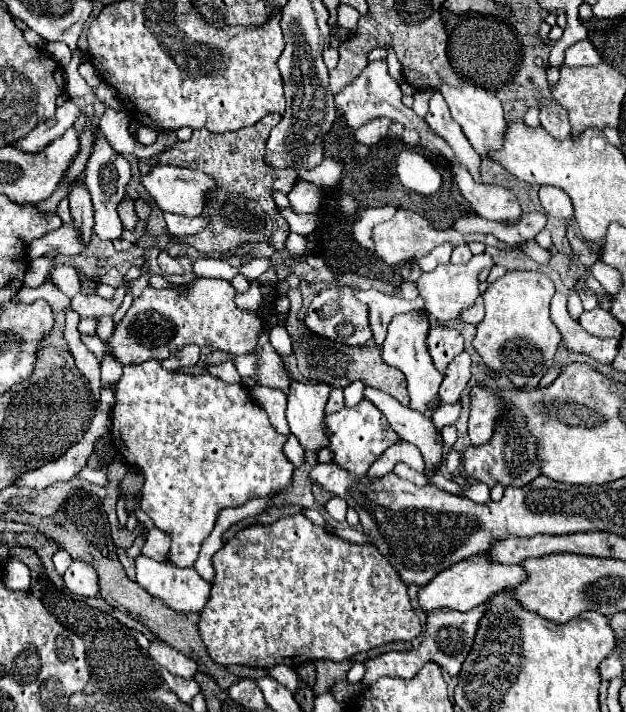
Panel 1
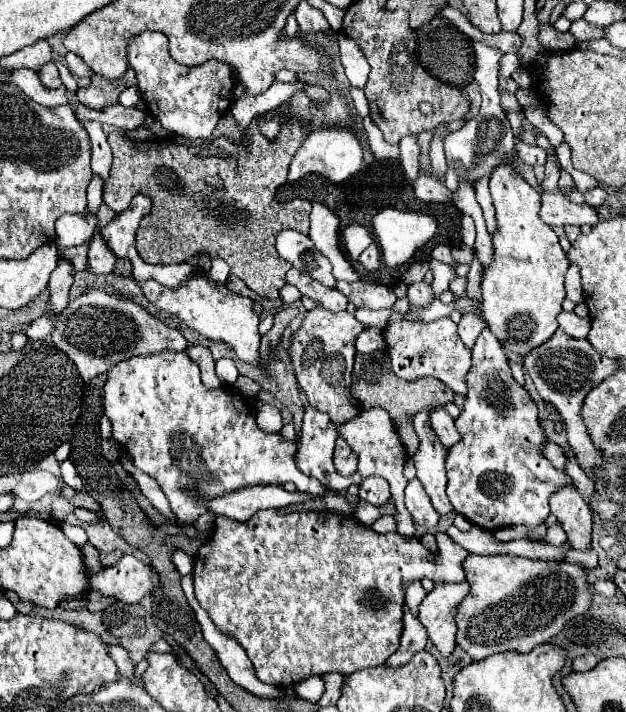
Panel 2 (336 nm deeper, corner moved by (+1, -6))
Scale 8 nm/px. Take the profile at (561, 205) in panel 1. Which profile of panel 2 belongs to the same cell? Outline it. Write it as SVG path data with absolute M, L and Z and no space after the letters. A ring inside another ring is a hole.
M594 187L594 189L590 189L588 193L584 193L584 197L586 197L586 203L588 203L588 205L596 207L596 205L602 205L602 203L606 203L606 199L608 199L608 193L606 193L604 189L600 189L600 187Z

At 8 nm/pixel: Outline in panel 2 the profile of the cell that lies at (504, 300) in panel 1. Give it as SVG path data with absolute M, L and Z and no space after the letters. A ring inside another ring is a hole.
M502 165L494 171L490 179L490 191L496 207L496 233L492 235L494 245L494 261L488 267L488 271L482 277L480 289L482 289L482 313L486 323L490 325L494 337L502 343L506 351L514 351L518 355L526 355L526 351L532 351L532 347L538 347L540 343L548 341L554 331L558 329L556 315L562 311L562 301L566 297L564 291L564 275L570 267L566 253L562 251L558 243L558 235L548 227L538 211L540 211L540 193L530 187L522 177L510 171L508 165Z

